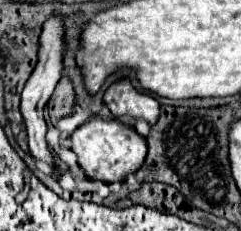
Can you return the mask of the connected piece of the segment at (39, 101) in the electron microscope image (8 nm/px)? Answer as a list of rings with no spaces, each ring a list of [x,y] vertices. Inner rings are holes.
[[[49,17],[47,23],[43,25],[43,33],[41,33],[41,49],[39,49],[39,63],[33,71],[33,75],[29,77],[23,93],[21,93],[21,115],[23,115],[23,121],[27,125],[27,135],[29,135],[29,151],[35,159],[41,159],[45,161],[47,165],[53,165],[53,155],[49,151],[49,145],[45,141],[45,131],[47,131],[47,125],[45,125],[45,119],[43,119],[43,113],[45,113],[45,105],[55,89],[55,85],[59,83],[61,79],[61,55],[63,55],[63,17]]]

